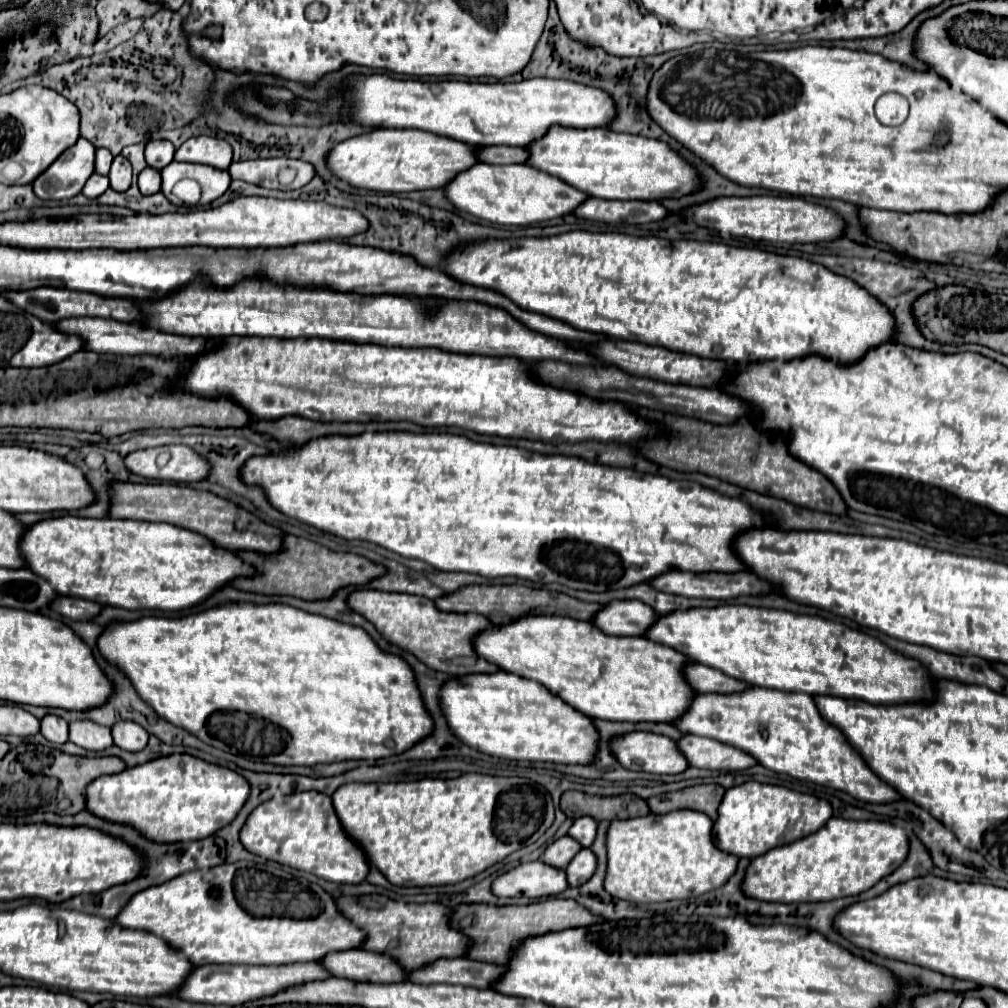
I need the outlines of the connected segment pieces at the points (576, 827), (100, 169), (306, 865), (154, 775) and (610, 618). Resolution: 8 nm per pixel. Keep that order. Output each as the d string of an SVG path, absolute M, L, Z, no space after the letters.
M589 816L577 818L575 824L569 830L569 836L573 836L585 848L589 848L595 842L595 836L597 836L597 820L595 818L589 818Z
M99 148L97 150L97 156L95 156L95 172L107 176L109 166L111 166L111 160L113 160L113 154L109 150L105 150L105 148Z
M317 790L297 792L285 798L277 796L257 806L241 830L241 842L257 856L311 872L329 882L361 884L371 872L365 850L345 832L331 796Z
M171 754L127 768L119 774L101 776L87 786L85 794L87 794L87 808L95 816L107 818L111 822L131 824L155 842L181 842L181 840L201 840L205 836L213 836L217 830L233 822L239 810L249 800L251 784L245 776L225 766L199 760L191 754Z
M613 600L589 620L611 636L641 636L657 614L637 600Z

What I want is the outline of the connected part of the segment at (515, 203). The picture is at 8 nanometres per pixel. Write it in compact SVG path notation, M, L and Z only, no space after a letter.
M477 162L469 170L463 170L453 180L449 180L443 190L445 190L445 198L457 210L505 226L529 226L569 214L587 198L587 194L577 192L577 188L549 174L541 174L539 170L533 170L525 164L493 166L493 164Z

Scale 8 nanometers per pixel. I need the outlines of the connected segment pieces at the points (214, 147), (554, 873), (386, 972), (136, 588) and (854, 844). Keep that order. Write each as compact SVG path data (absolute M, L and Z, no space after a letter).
M195 136L189 138L177 152L175 160L179 162L197 162L207 164L219 170L227 170L231 164L231 146L225 140L211 138L211 136Z
M525 862L505 872L493 882L493 894L497 896L527 896L541 898L553 896L569 888L565 870L549 866L545 862Z
M361 948L329 952L319 960L321 966L331 976L357 980L357 982L401 982L405 980L405 970L393 966L389 958L377 952L367 952Z
M77 516L39 520L37 524L25 528L19 542L19 550L25 558L25 568L51 582L51 586L59 594L69 594L93 600L103 606L119 606L127 610L183 610L205 600L213 590L237 578L237 574L245 574L243 560L239 560L233 552L225 548L213 546L213 542L201 538L199 534L175 526L133 520L95 520Z
M831 818L821 830L815 834L795 840L791 844L779 846L763 856L757 856L745 876L745 894L751 894L757 900L765 902L823 902L843 896L855 896L859 892L869 890L875 886L881 878L895 872L897 866L901 866L909 856L909 836L903 828L889 824L889 822L877 822L877 820L845 820L845 818Z

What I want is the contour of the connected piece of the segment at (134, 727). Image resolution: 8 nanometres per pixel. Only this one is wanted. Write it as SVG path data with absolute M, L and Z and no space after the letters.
M121 720L121 722L115 722L113 728L113 742L123 748L123 750L131 750L131 752L137 752L137 750L143 750L147 746L147 730L137 724L137 722L129 722L129 720Z

